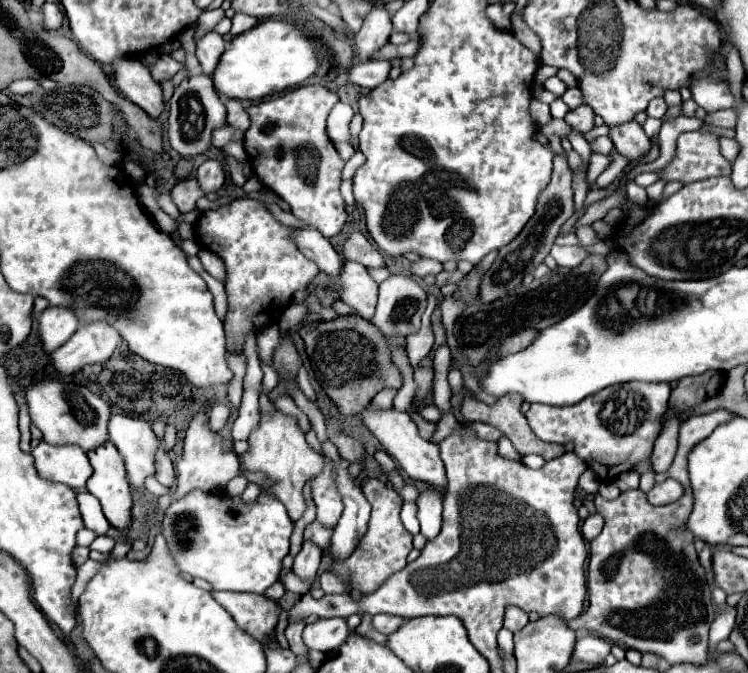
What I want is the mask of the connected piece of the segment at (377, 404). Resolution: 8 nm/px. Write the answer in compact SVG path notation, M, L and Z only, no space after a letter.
M383 390L379 392L373 400L371 400L371 408L379 408L379 410L385 410L385 408L391 408L391 402L393 402L393 396L395 396L397 390Z

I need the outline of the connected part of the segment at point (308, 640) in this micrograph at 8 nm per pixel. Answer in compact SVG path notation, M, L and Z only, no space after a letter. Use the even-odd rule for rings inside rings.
M319 618L307 624L303 630L303 642L311 650L331 652L337 650L349 636L349 628L343 618Z

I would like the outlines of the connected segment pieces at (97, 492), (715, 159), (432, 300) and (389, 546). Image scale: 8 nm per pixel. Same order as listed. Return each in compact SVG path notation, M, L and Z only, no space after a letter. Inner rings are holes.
M107 440L101 446L89 450L87 456L89 456L89 462L93 466L93 476L87 480L87 490L101 502L107 522L113 528L125 532L131 526L131 504L133 504L133 500L131 500L129 482L127 482L127 476L125 476L123 458L119 456L119 452L117 452L115 444L111 444L111 440Z
M683 132L677 140L675 158L659 172L663 180L677 180L681 184L729 174L731 164L721 156L717 136L701 132Z
M429 294L427 296L427 308L421 319L421 330L411 334L407 338L407 354L409 354L409 362L416 369L421 360L429 354L431 346L433 346L433 332L431 332L431 315L437 306L436 298Z
M369 478L363 482L361 486L365 498L371 504L371 520L369 520L369 528L365 532L365 536L359 540L357 548L353 550L353 554L345 560L335 560L331 564L331 574L335 574L337 578L341 578L351 590L359 590L361 594L371 594L375 592L393 572L405 568L407 564L407 554L413 550L413 536L403 528L401 520L399 520L399 510L403 504L403 498L393 490L387 488L383 482Z

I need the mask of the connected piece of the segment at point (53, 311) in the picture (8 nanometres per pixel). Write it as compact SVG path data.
M47 308L39 316L39 340L43 350L49 354L55 348L59 348L63 342L67 342L75 330L79 328L79 322L75 320L73 312L67 312L67 308Z

